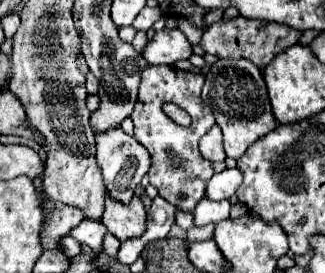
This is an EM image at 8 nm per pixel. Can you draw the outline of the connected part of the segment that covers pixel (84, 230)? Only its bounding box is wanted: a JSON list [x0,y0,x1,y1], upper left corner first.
[72,219,108,257]

